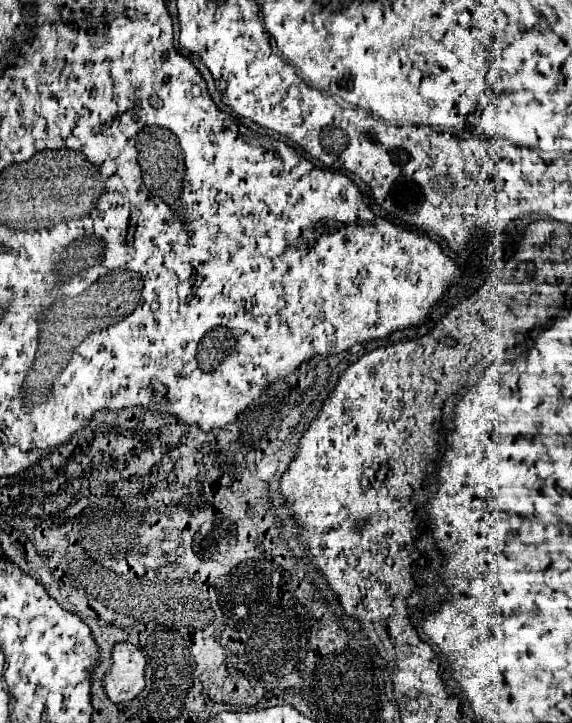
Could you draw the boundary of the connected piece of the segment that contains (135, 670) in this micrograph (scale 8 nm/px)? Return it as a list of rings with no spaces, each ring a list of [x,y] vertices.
[[[116,642],[112,648],[112,666],[102,678],[102,686],[114,704],[136,698],[144,688],[144,654],[130,642]]]

